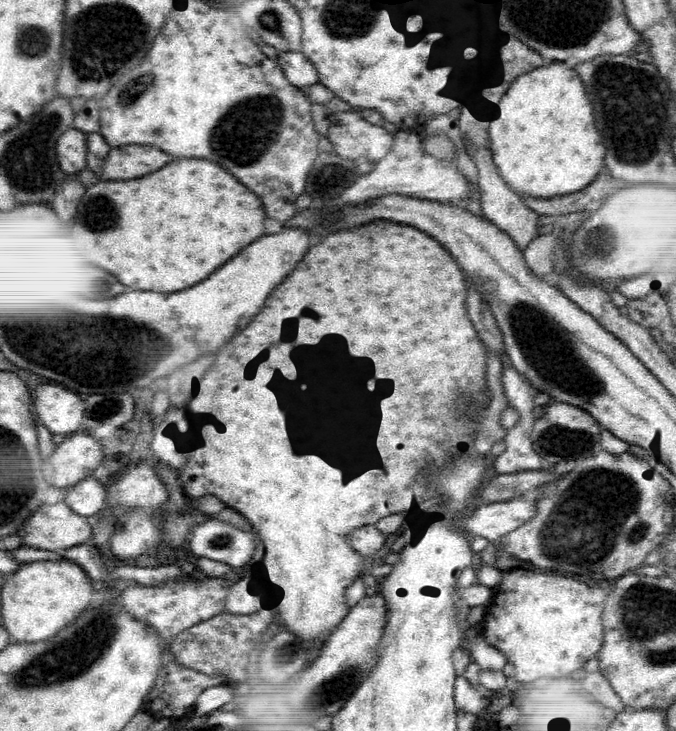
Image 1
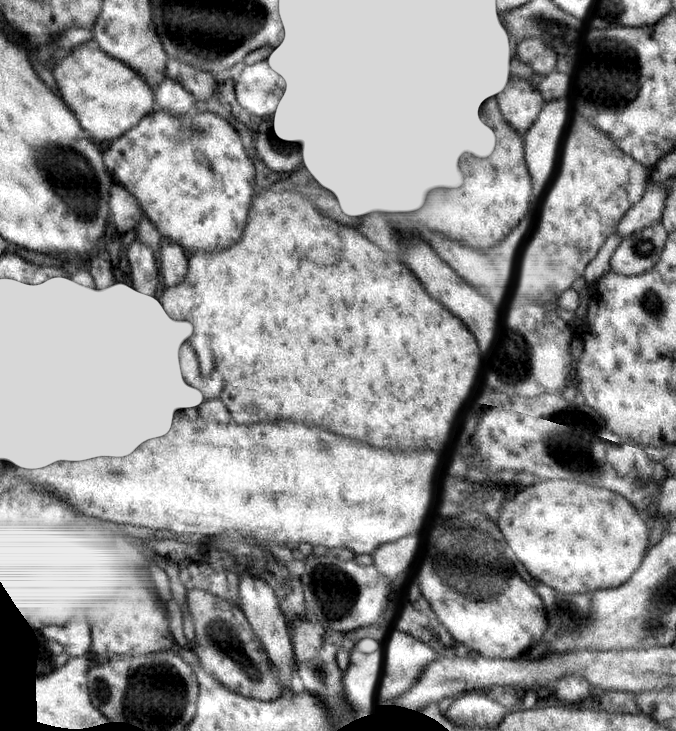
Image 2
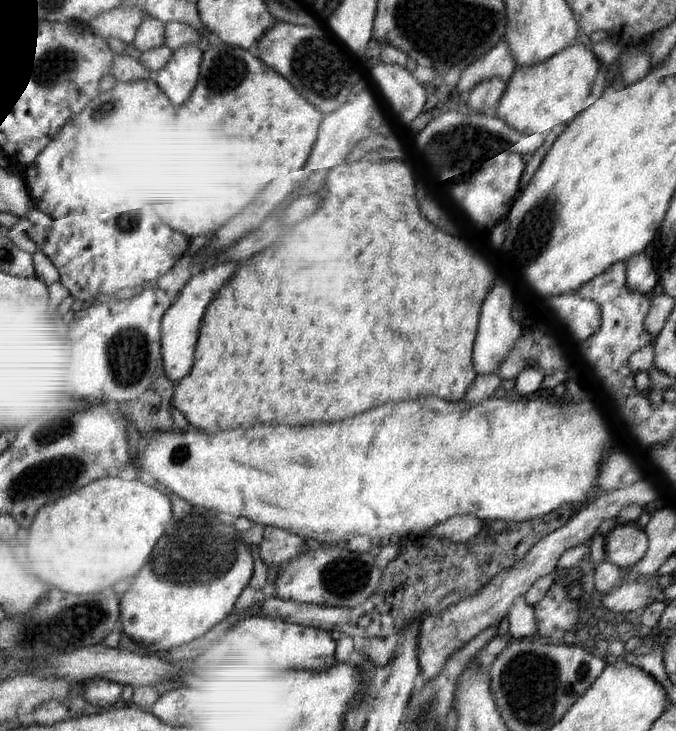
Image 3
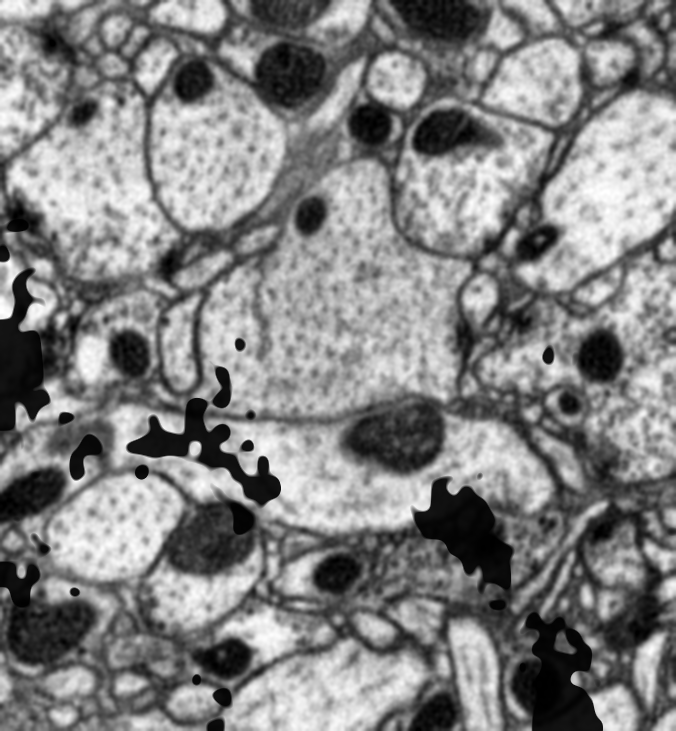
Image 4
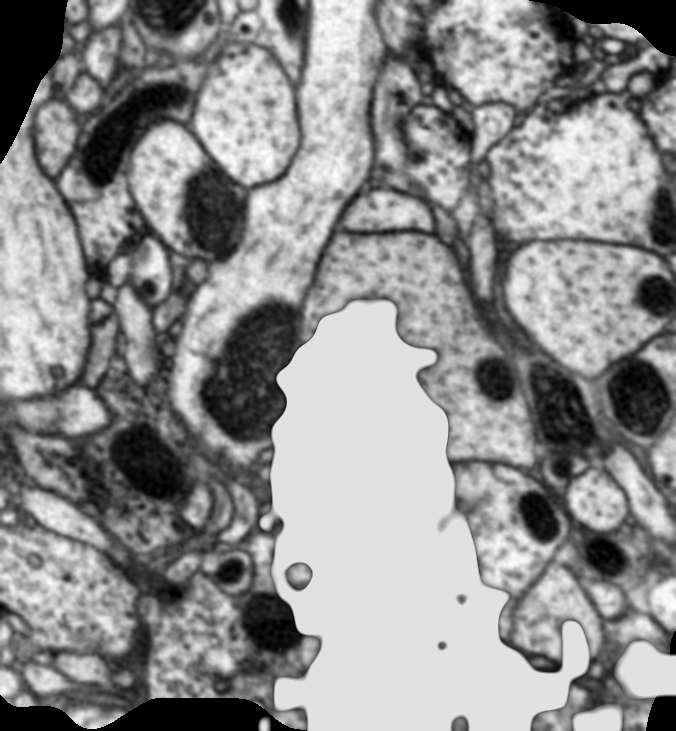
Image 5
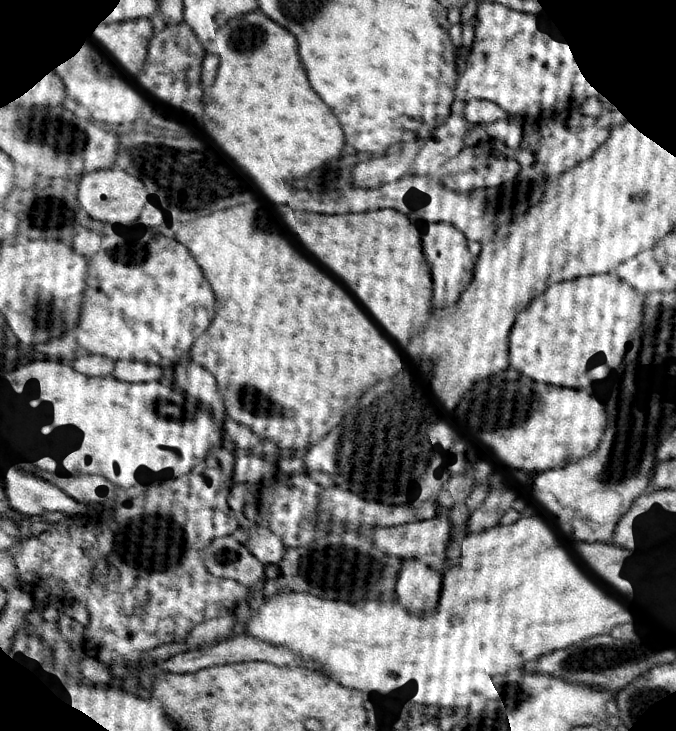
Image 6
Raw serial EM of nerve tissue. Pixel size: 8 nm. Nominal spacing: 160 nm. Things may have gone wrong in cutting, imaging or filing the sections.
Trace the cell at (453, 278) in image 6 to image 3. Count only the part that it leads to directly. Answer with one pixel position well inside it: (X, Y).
(177, 325)

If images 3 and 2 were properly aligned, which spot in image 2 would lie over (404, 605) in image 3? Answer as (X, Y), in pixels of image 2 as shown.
(285, 611)

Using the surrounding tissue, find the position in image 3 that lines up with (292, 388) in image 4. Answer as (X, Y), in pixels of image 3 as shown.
(289, 382)

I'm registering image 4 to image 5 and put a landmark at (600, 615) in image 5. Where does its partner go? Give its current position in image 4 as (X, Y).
(504, 44)

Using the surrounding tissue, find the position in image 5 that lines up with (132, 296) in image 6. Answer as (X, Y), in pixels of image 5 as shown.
(500, 526)

